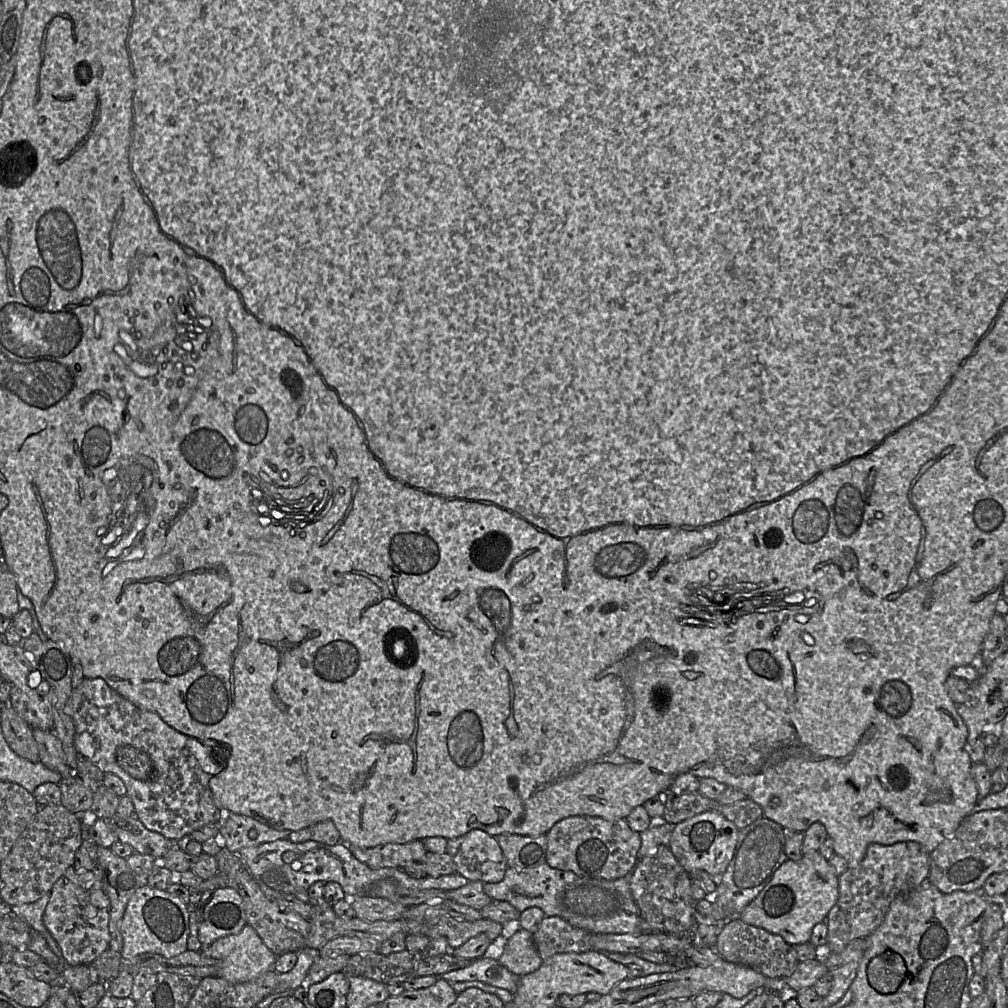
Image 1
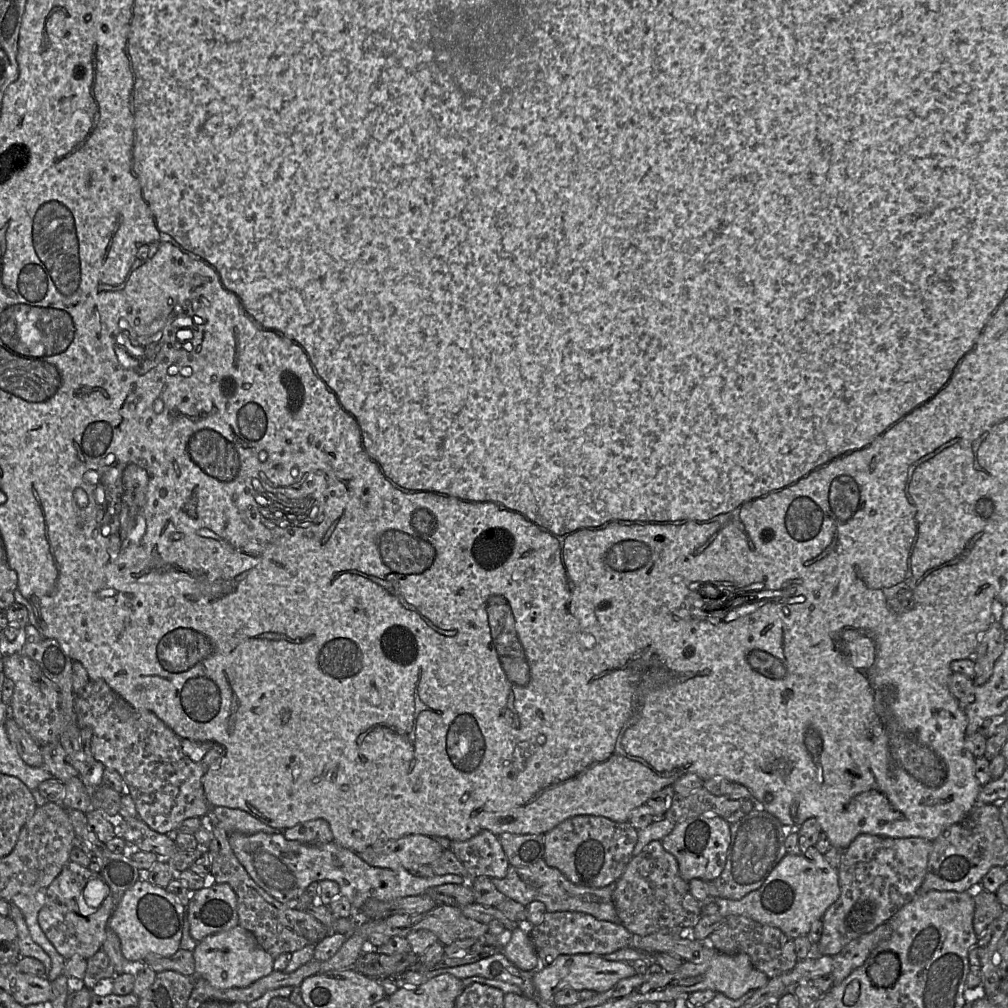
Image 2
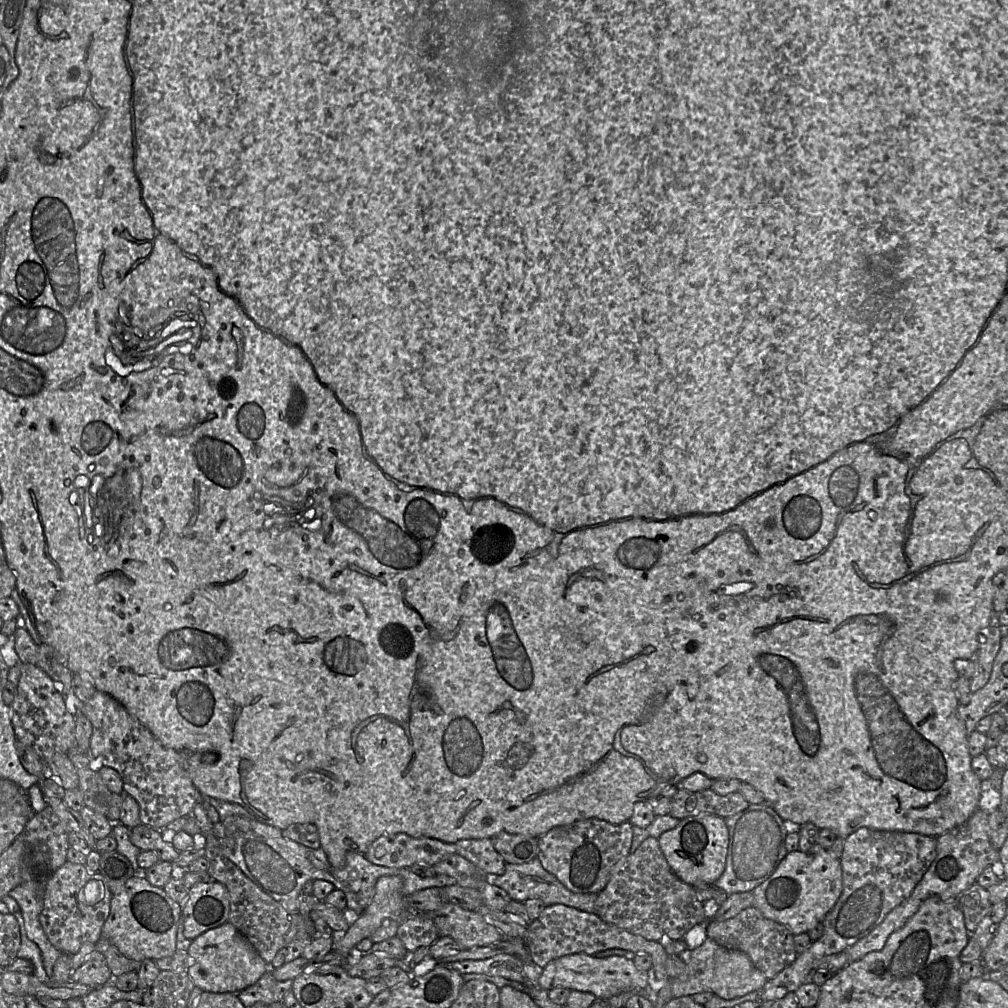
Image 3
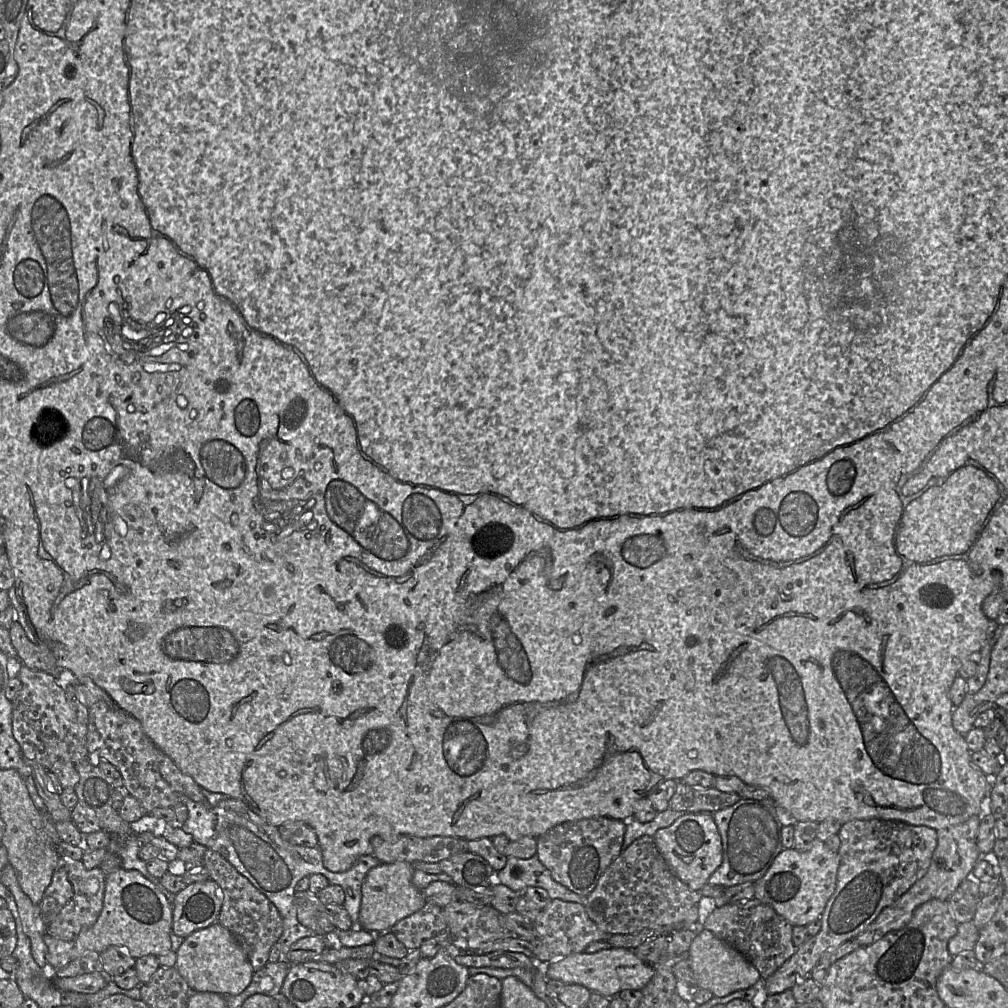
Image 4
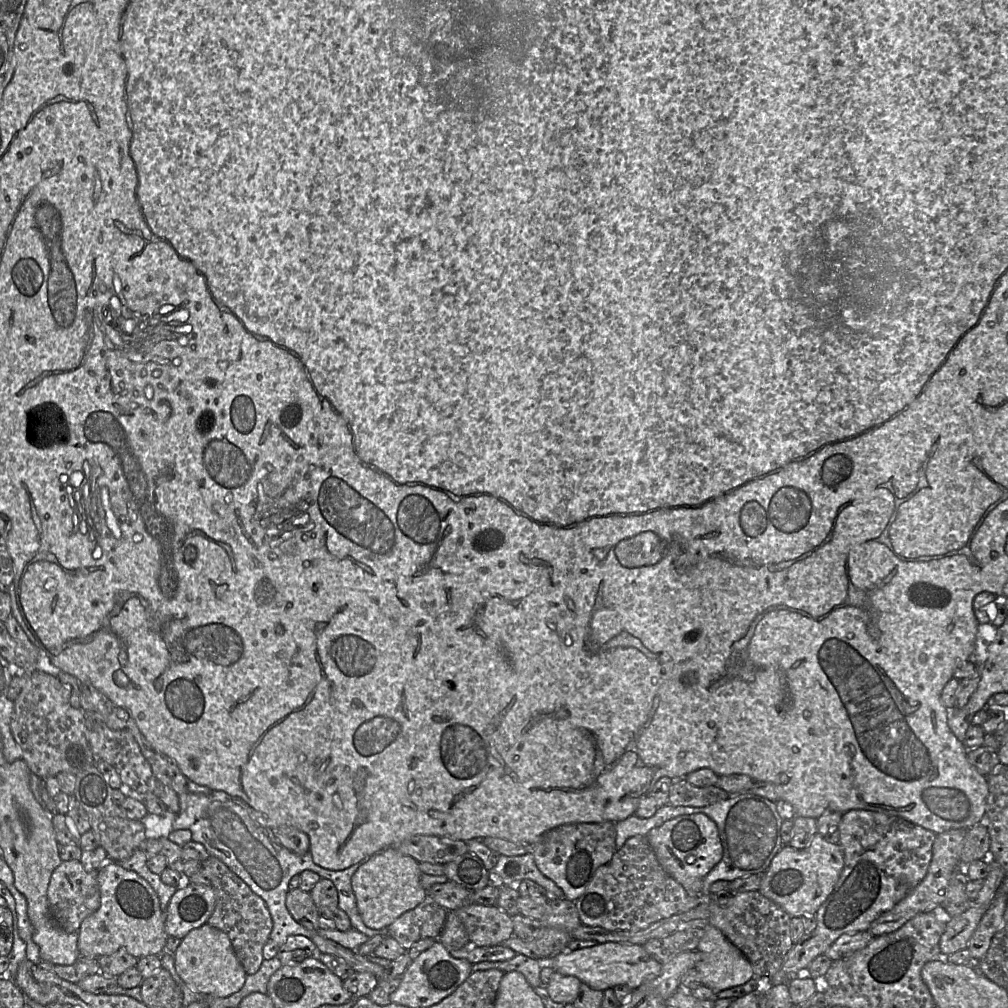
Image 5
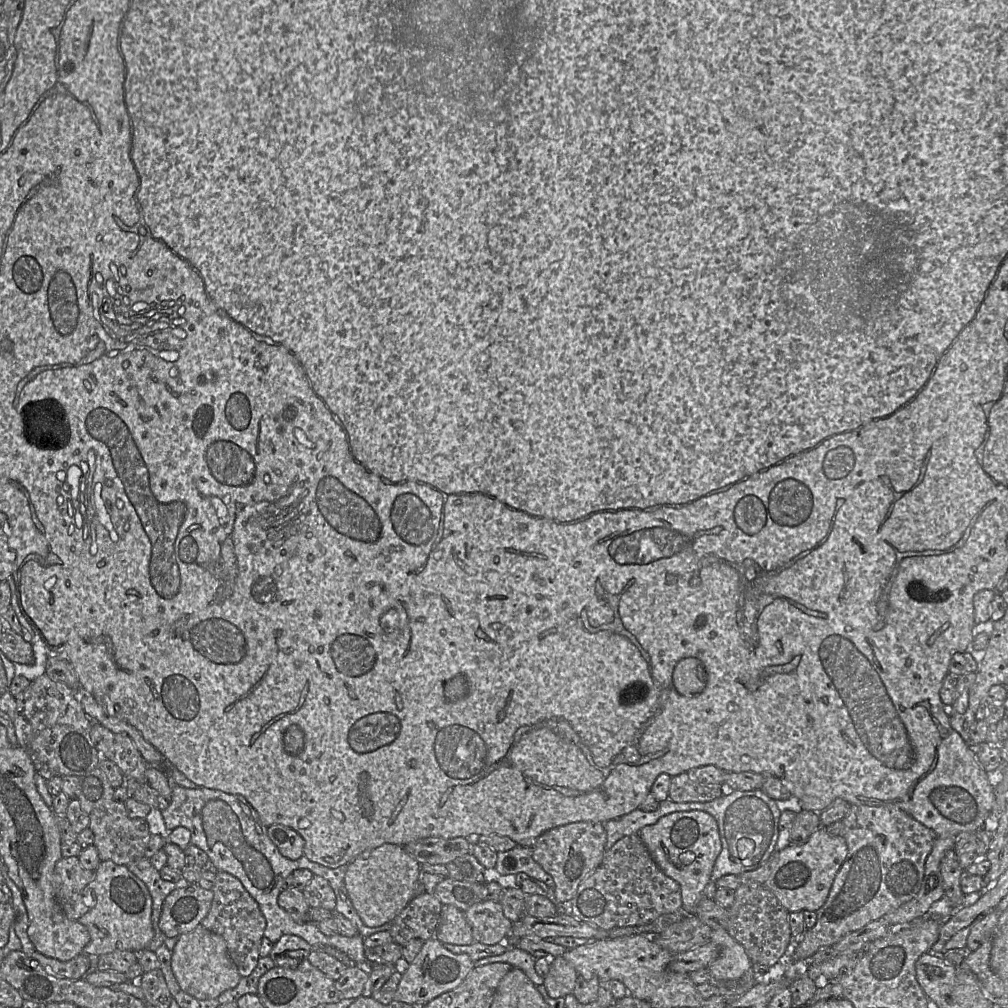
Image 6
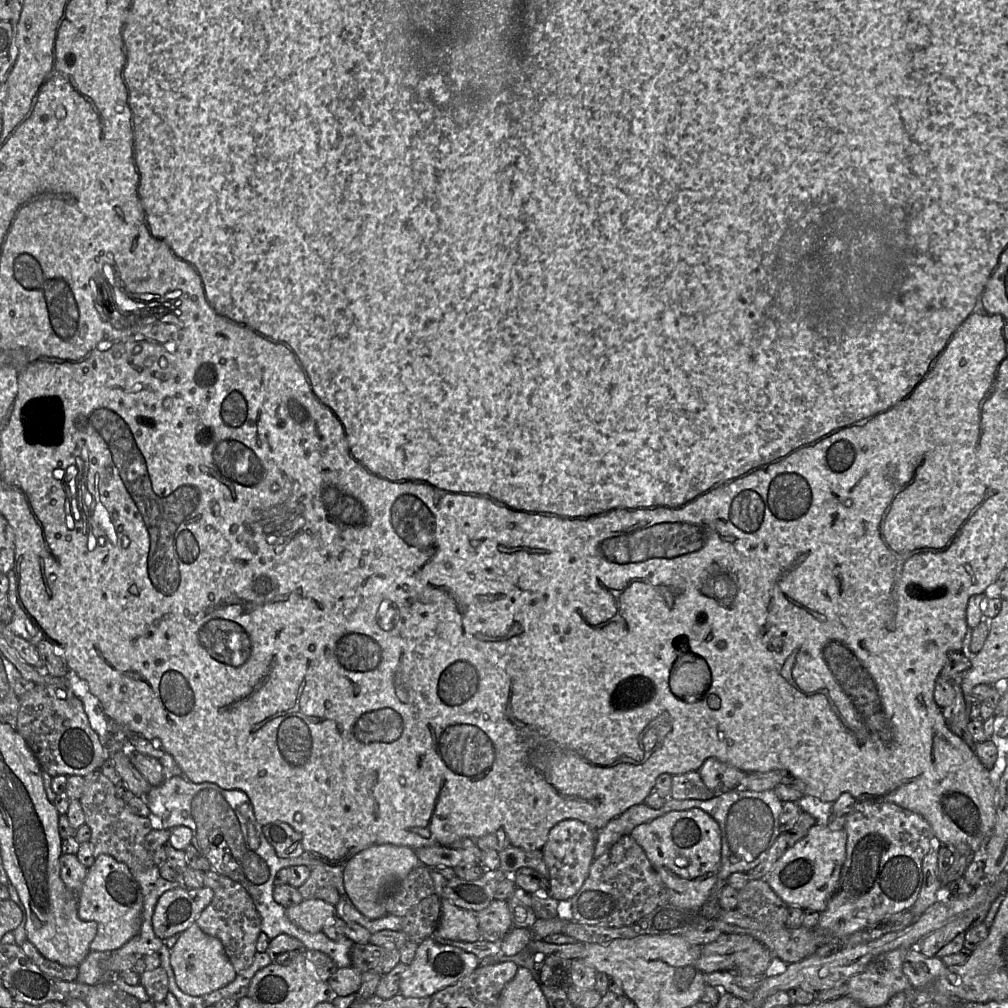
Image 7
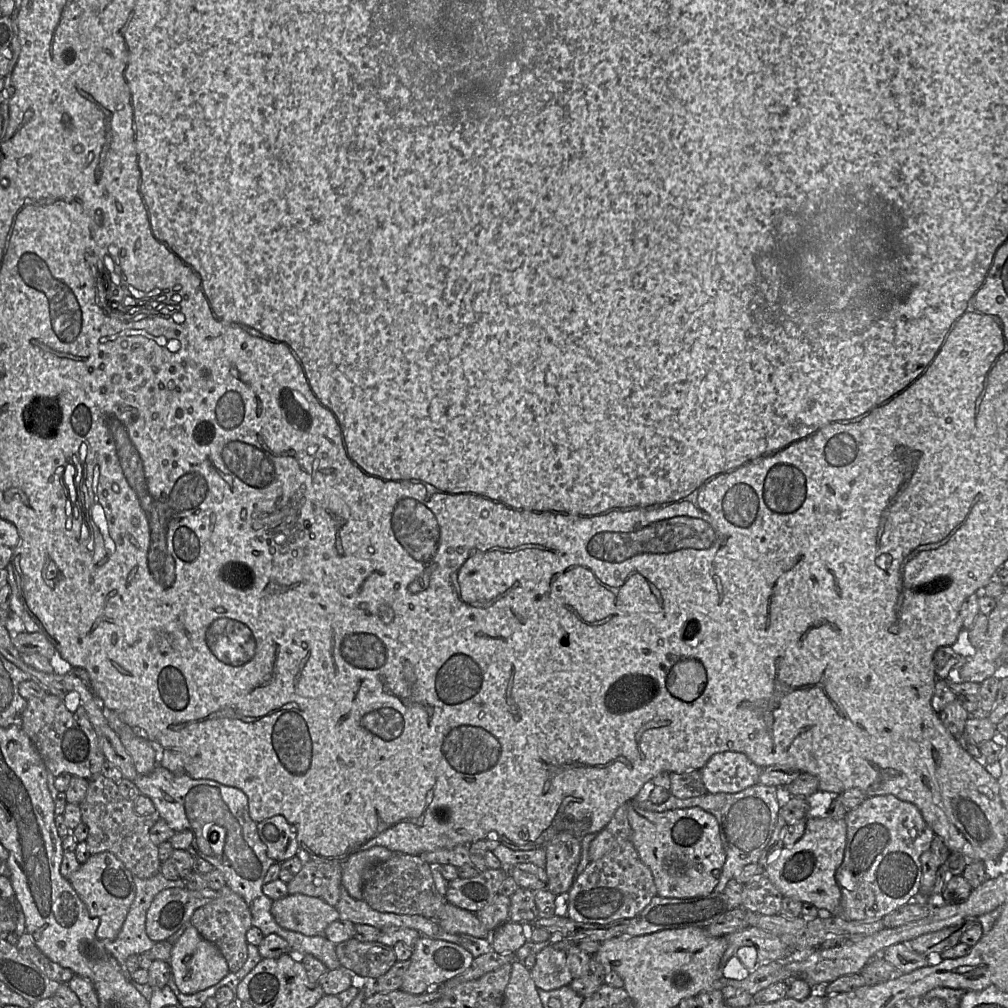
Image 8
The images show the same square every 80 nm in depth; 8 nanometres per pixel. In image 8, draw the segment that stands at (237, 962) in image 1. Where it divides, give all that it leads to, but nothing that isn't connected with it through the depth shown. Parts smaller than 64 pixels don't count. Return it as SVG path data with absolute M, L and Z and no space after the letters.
M190 921L172 947L169 964L174 982L183 994L194 994L214 986L230 972L221 951L216 945L204 939Z

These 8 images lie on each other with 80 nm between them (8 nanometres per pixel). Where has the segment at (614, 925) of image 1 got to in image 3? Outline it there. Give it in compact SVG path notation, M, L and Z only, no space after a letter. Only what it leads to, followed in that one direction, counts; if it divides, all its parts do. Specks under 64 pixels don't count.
M536 857L523 864L506 863L505 872L502 875L487 874L487 882L504 889L512 900L525 902L527 899L541 899L546 906L563 904L588 913L594 913L597 893L576 893L566 888L553 874L544 869Z

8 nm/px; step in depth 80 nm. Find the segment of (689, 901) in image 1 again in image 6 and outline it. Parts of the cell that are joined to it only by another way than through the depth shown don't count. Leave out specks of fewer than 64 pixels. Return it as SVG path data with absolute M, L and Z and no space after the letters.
M632 834L622 837L605 851L601 863L579 885L575 896L568 904L568 909L564 909L563 912L569 912L574 918L602 930L611 930L648 924L661 915L678 912L681 907L680 885L661 871L639 835Z

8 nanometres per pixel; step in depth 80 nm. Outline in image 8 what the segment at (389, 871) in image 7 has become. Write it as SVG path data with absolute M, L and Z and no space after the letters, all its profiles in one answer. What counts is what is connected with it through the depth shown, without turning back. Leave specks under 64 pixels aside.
M374 846L370 849L363 850L351 855L345 862L343 862L341 884L345 887L349 895L356 900L362 900L363 884L367 877L367 871L375 864L390 859L395 853L401 853L401 852L393 852L382 846Z

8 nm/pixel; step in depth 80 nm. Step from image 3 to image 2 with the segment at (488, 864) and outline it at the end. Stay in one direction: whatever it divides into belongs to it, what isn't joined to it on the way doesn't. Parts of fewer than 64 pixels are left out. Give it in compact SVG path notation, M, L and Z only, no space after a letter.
M486 830L481 831L466 841L451 841L449 849L464 865L468 872L469 879L480 876L504 878L510 866L498 837Z

